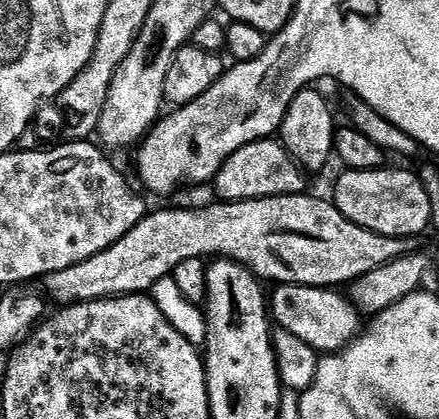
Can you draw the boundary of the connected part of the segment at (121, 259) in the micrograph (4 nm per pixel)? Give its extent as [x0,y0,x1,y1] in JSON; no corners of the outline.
[39,192,418,307]

